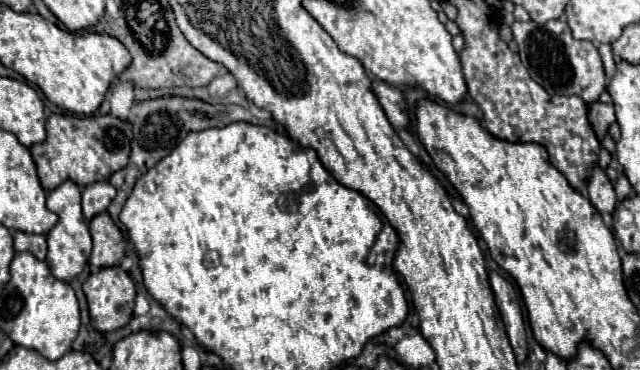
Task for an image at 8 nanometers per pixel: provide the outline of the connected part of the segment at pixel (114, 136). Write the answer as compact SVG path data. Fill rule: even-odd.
M52 113L46 121L46 141L32 145L30 151L36 161L42 187L46 191L52 191L66 179L78 185L108 179L114 171L126 167L130 157L130 143L132 123L128 119L120 119L112 113L92 117Z

